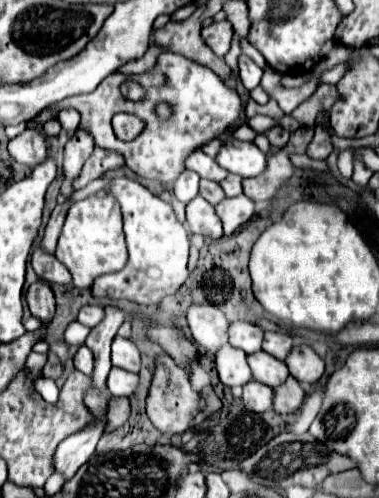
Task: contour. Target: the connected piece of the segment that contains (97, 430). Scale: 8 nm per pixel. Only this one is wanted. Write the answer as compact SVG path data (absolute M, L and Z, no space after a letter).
M99 420L87 426L85 430L73 434L71 438L65 438L55 450L53 470L61 472L65 480L71 480L75 472L93 456L101 434L103 434L103 422Z

